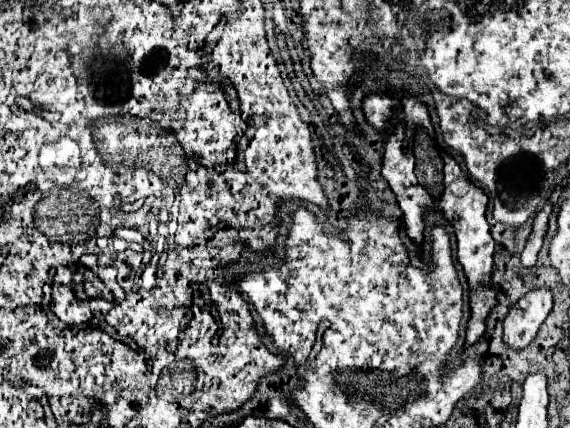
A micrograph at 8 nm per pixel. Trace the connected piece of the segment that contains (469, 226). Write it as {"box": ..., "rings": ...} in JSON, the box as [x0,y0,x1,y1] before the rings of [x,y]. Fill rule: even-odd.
{"box":[455,185,495,345],"rings":[[[471,185],[469,191],[461,197],[461,215],[459,215],[459,225],[455,227],[457,233],[457,253],[461,259],[461,265],[465,269],[465,275],[471,285],[471,319],[467,325],[467,345],[475,343],[483,333],[485,333],[485,315],[491,311],[495,299],[493,291],[489,291],[489,271],[493,267],[493,237],[489,233],[489,223],[485,219],[485,209],[487,209],[487,195]]]}

